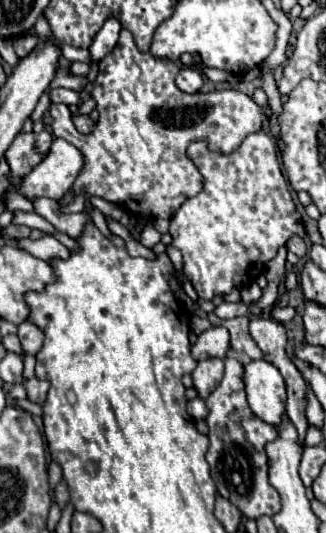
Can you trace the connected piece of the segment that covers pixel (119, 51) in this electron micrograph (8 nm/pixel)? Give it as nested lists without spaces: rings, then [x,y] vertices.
[[[128,30],[120,32],[120,40],[114,46],[114,50],[100,60],[100,72],[94,82],[92,98],[96,100],[96,108],[100,112],[94,132],[80,134],[76,128],[52,128],[56,138],[68,140],[84,156],[84,166],[74,186],[70,188],[74,196],[80,194],[98,196],[146,220],[172,218],[176,210],[182,206],[182,202],[196,196],[204,186],[202,174],[186,156],[186,146],[192,140],[206,138],[212,150],[230,154],[240,148],[242,140],[248,134],[262,130],[262,124],[268,118],[266,114],[260,114],[260,106],[248,94],[232,88],[208,94],[180,92],[180,88],[174,82],[174,68],[178,66],[168,58],[154,58],[150,52],[140,52]]]

